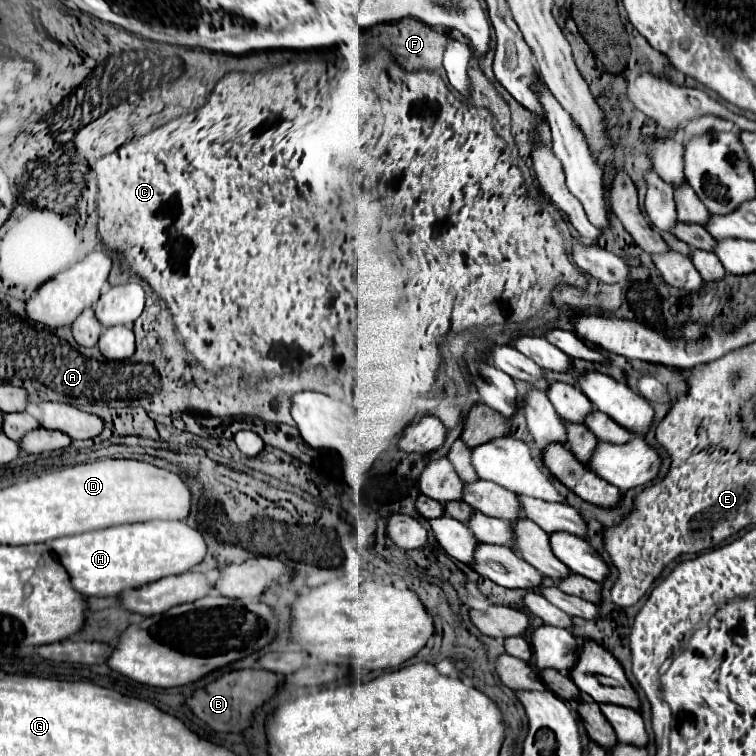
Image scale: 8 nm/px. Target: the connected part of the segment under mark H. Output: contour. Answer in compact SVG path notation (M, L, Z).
M150 520L100 528L78 536L56 538L50 548L66 568L72 586L84 596L116 596L124 588L188 572L206 554L202 534L180 520Z

